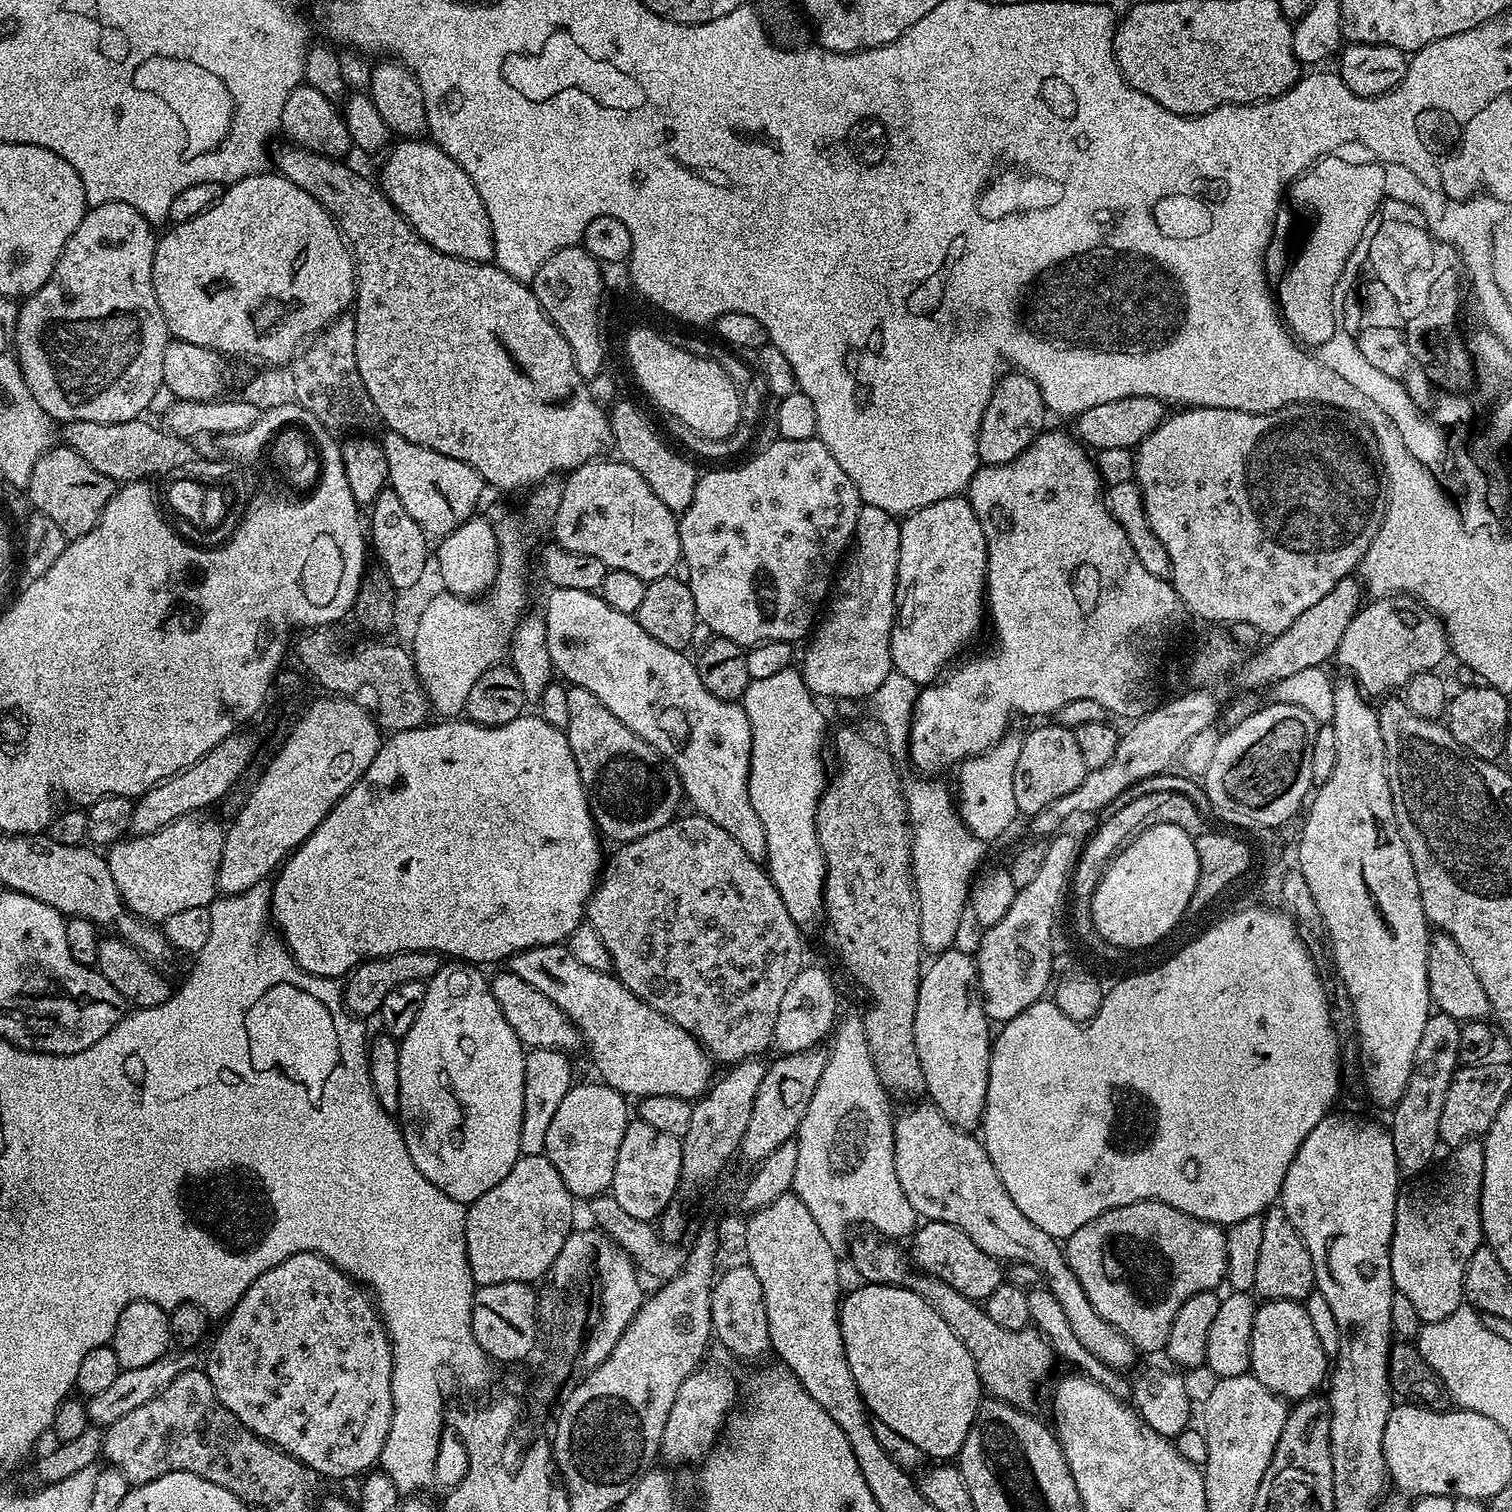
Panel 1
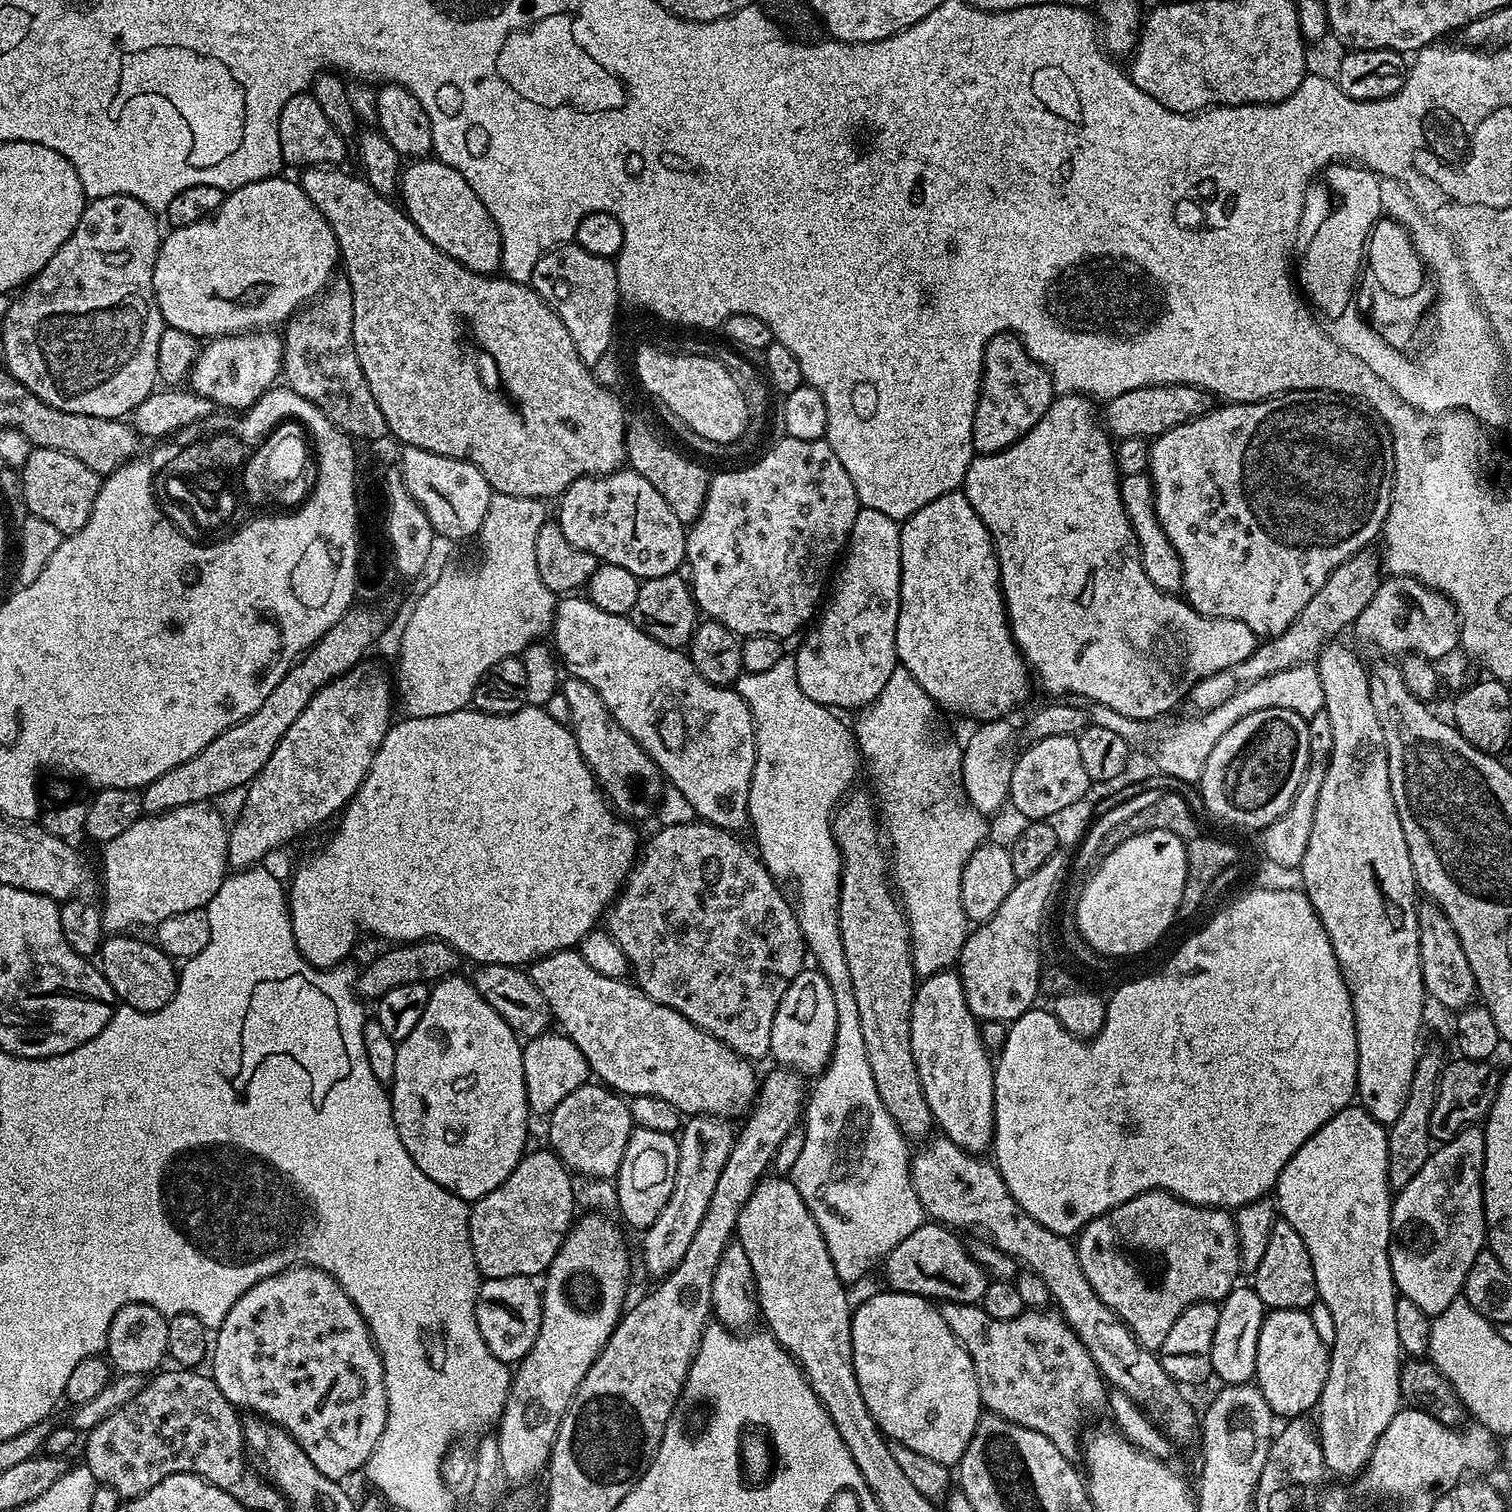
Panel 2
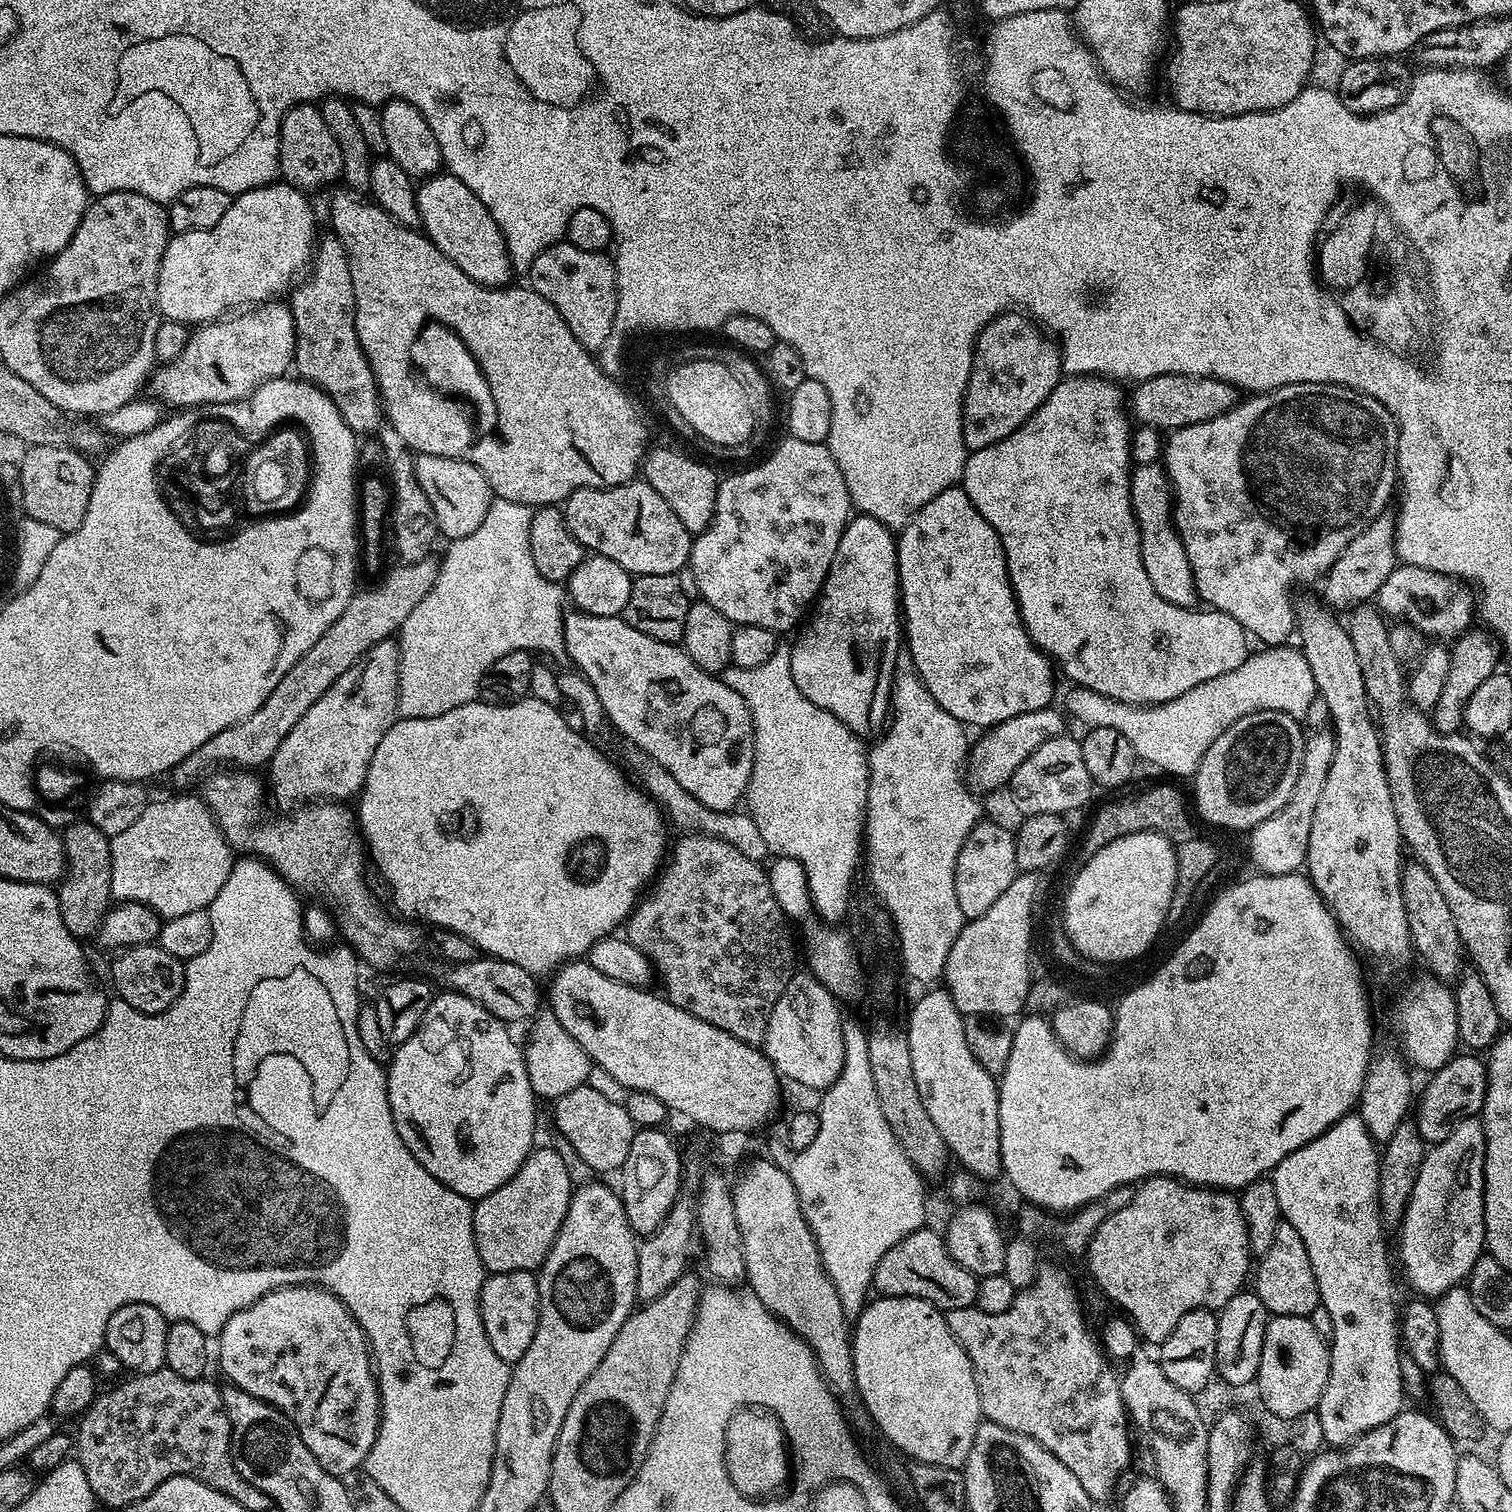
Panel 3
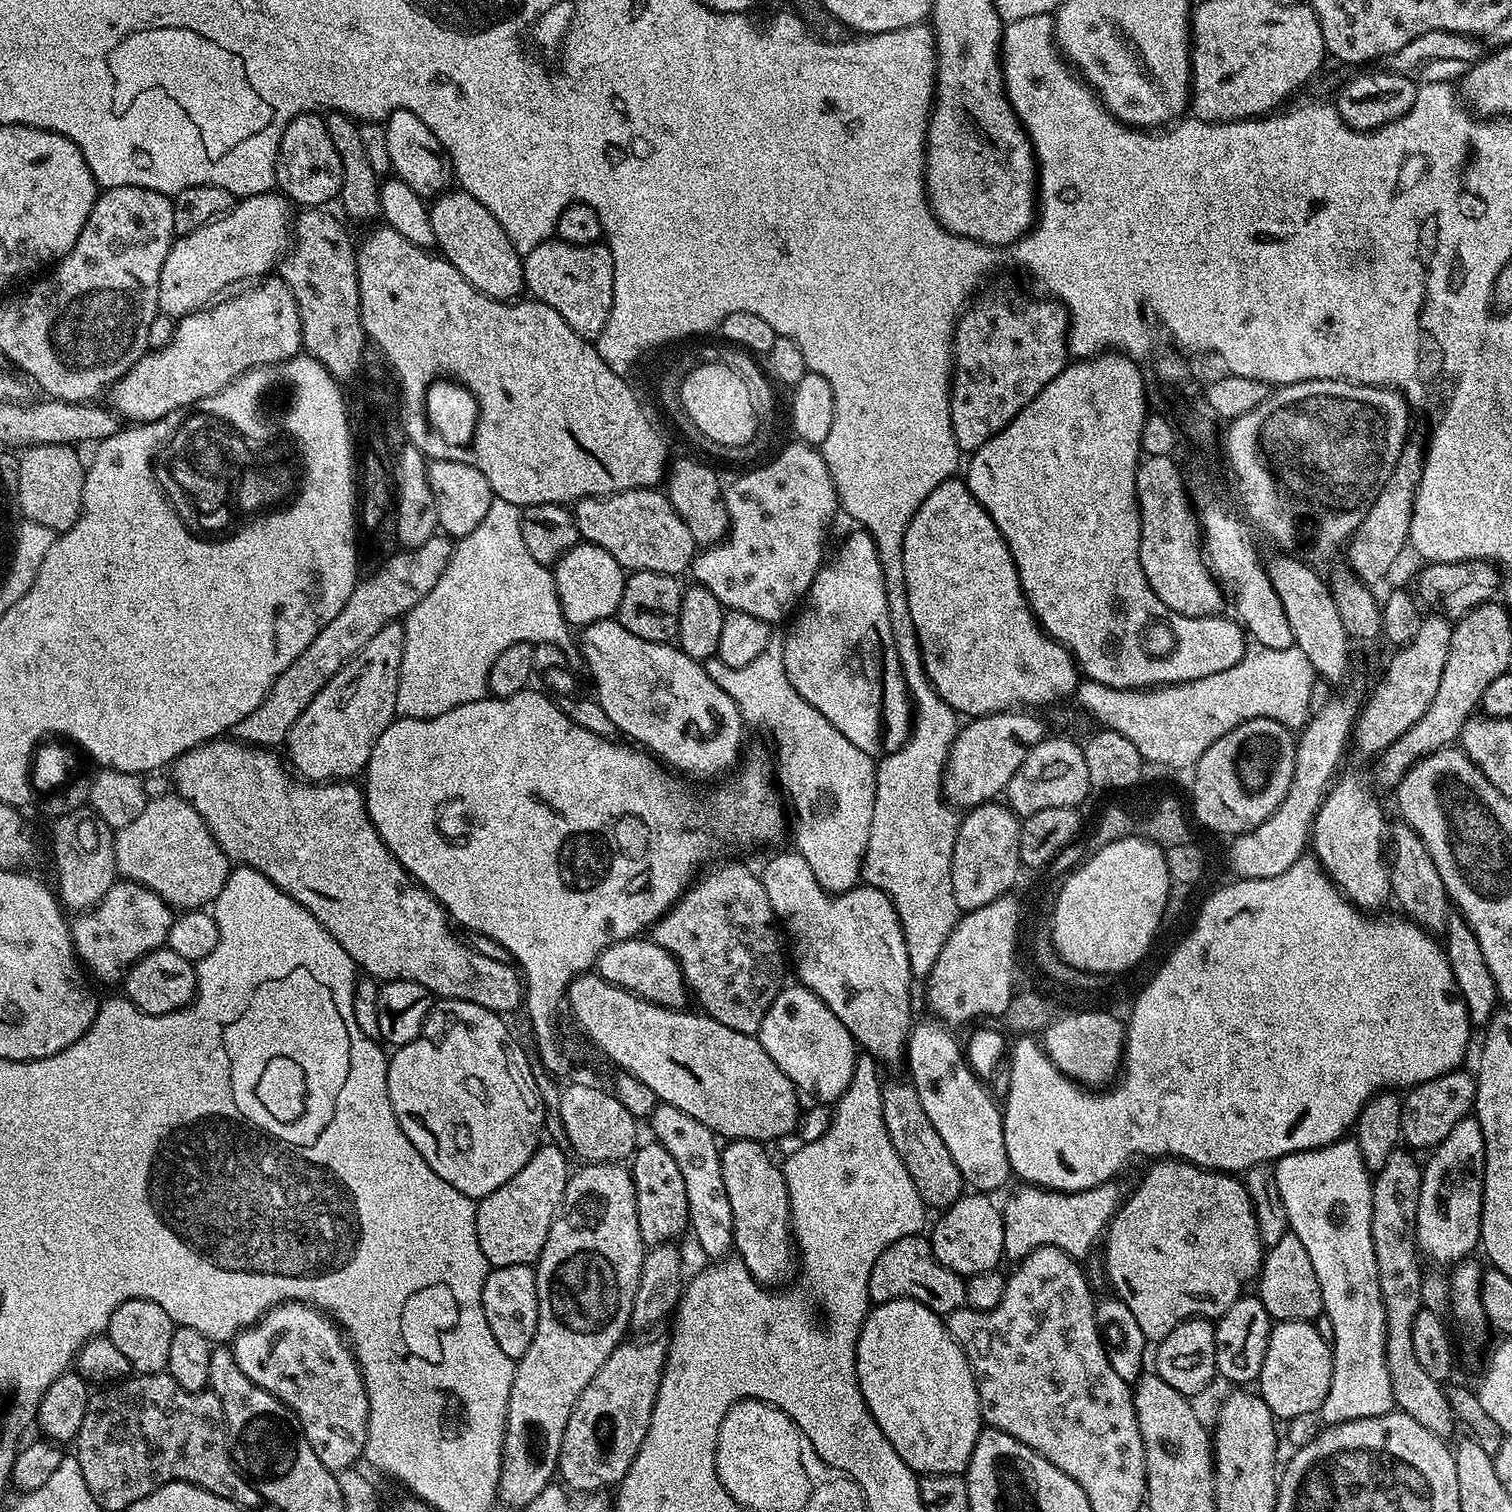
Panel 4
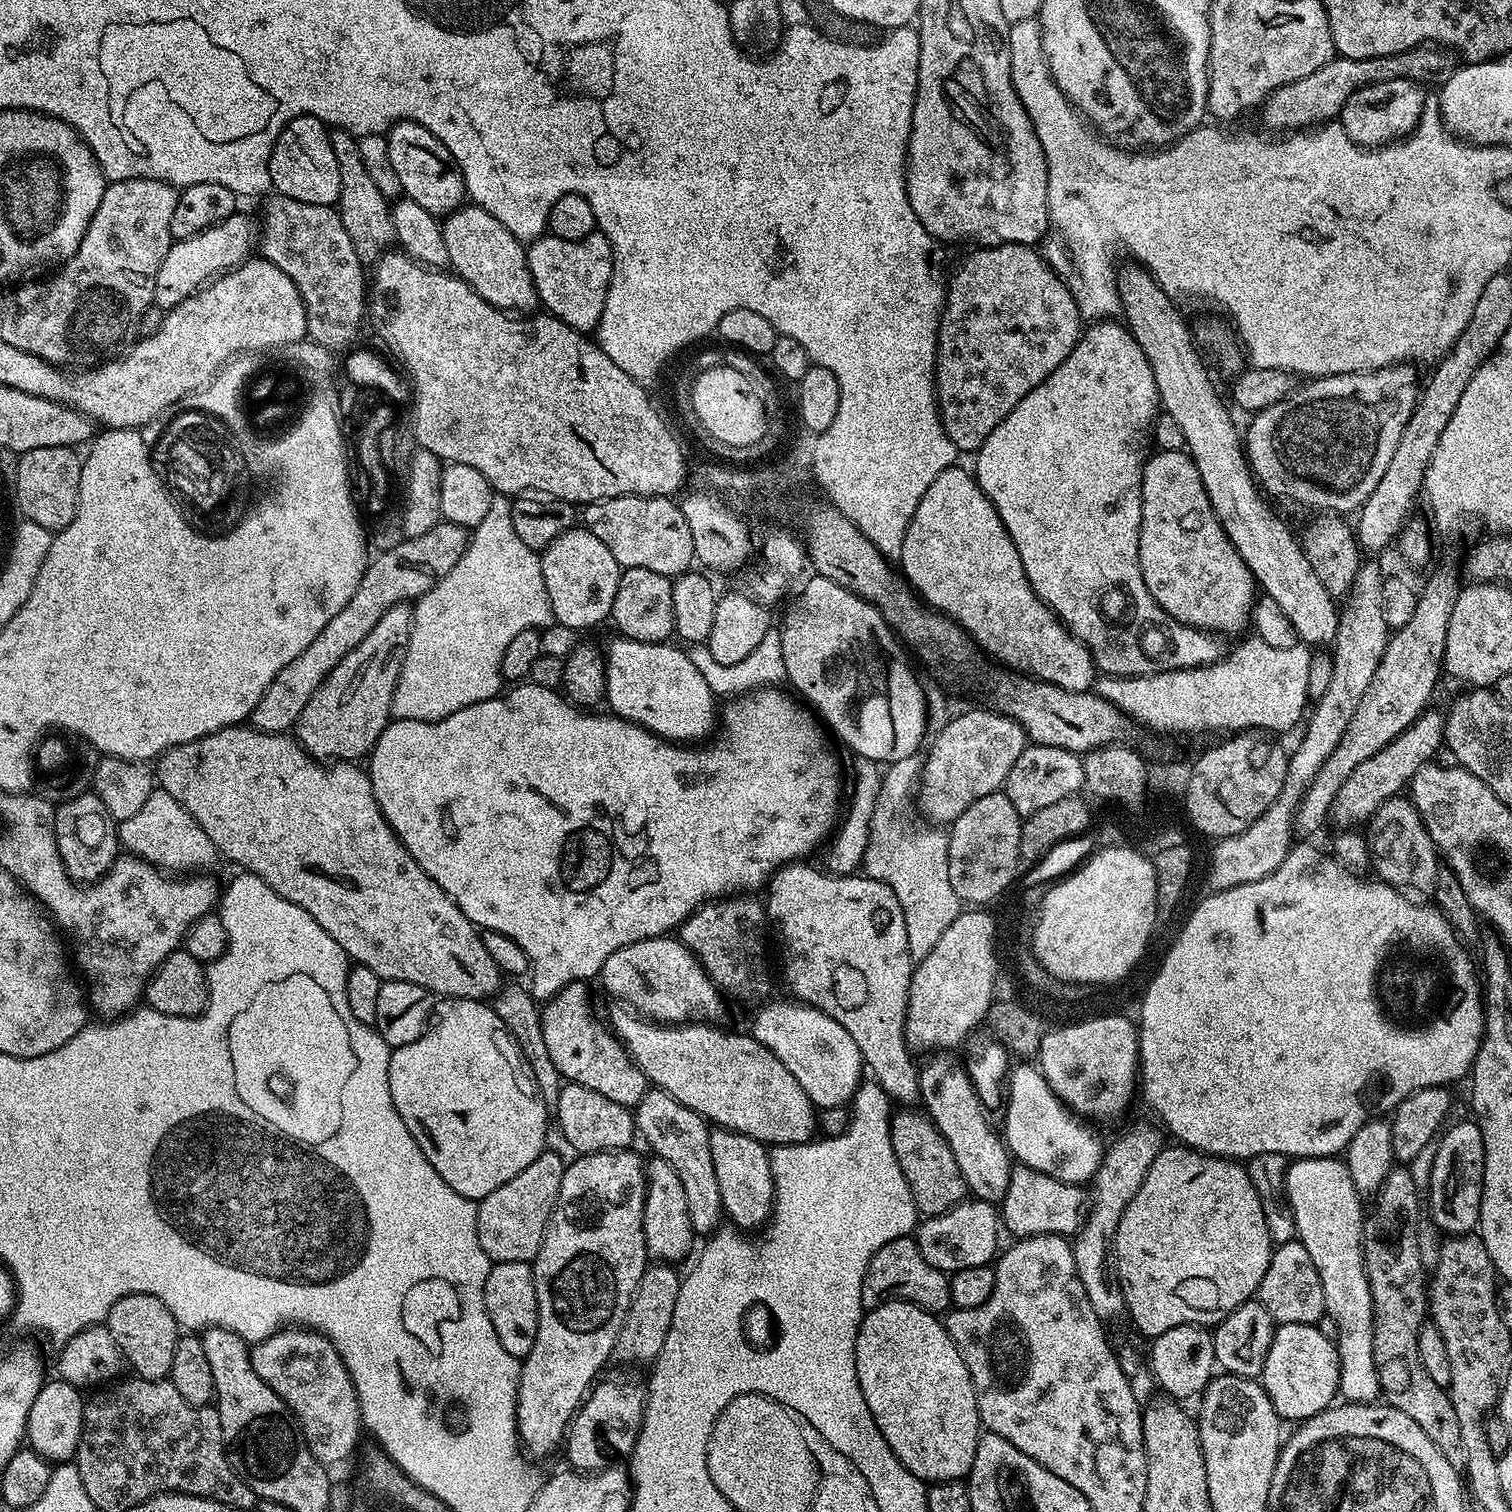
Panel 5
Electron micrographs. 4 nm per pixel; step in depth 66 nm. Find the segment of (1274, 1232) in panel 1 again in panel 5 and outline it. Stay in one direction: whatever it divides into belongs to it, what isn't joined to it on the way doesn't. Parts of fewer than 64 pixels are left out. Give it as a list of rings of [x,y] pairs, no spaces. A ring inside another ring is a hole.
[[[1291,1240],[1273,1247],[1270,1266],[1266,1266],[1266,1274],[1262,1274],[1258,1299],[1262,1306],[1266,1306],[1266,1314],[1270,1314],[1270,1318],[1277,1325],[1319,1325],[1320,1319],[1326,1315],[1322,1298],[1322,1278],[1318,1278],[1318,1270],[1314,1270],[1310,1253],[1300,1240]]]

